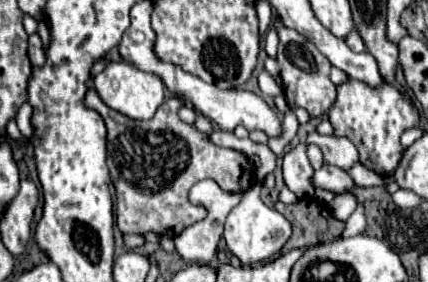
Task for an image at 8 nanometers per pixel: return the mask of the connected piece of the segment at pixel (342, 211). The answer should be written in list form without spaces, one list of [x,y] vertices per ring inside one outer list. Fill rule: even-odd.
[[[341,193],[341,195],[335,195],[335,199],[329,203],[329,209],[331,213],[339,219],[339,221],[347,221],[347,217],[355,211],[357,207],[357,201],[351,193]]]

